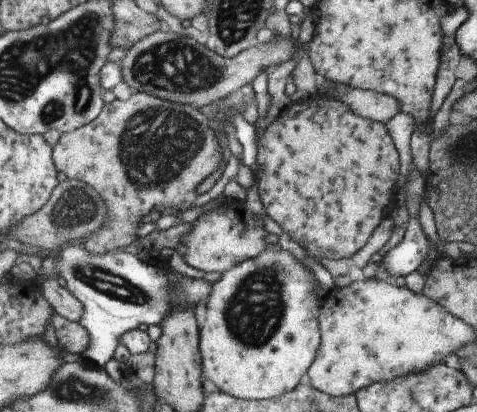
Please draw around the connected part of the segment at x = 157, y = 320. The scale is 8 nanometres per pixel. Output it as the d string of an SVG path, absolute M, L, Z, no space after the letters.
M84 242L65 246L55 260L60 277L65 279L66 288L82 302L84 316L82 324L90 334L90 348L83 359L95 366L106 366L116 354L126 332L138 330L138 326L162 326L172 310L177 307L177 283L179 276L172 269L149 265L134 254L112 251L98 256L90 254Z

